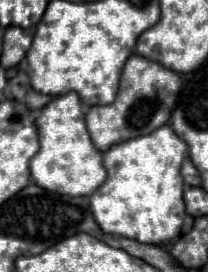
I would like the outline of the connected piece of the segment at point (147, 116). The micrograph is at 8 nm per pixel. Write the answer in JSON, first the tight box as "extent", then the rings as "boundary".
{"extent":[86,54,180,152],"boundary":[[[132,54],[124,64],[116,100],[108,106],[92,106],[90,112],[86,114],[86,126],[94,146],[106,152],[114,144],[150,134],[156,128],[164,126],[170,120],[170,114],[176,106],[178,92],[180,92],[180,76],[174,70],[168,70],[162,64],[148,60],[140,54]]]}

